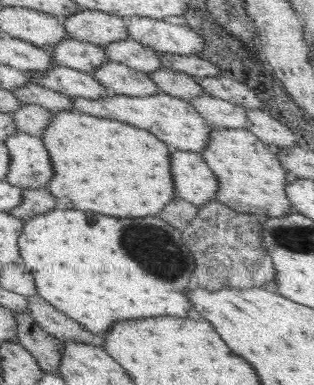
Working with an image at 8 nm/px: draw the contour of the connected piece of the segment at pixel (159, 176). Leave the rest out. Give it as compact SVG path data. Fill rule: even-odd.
M79 111L52 112L50 122L41 135L54 171L48 191L62 210L95 211L111 217L149 217L159 213L175 197L170 170L171 148L144 128L122 121L87 115Z

